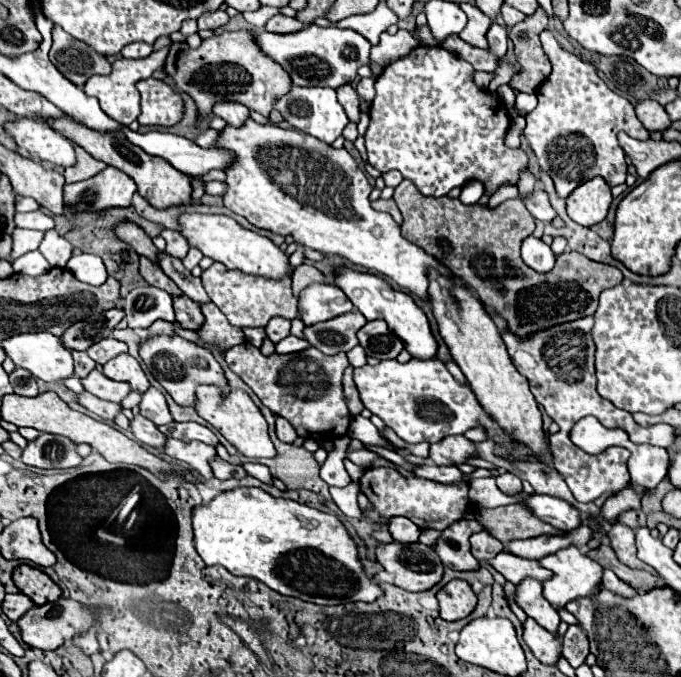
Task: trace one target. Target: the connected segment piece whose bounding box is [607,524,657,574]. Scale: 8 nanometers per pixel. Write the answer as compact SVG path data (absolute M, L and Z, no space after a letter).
M613 524L613 528L609 530L609 542L611 542L611 548L615 550L617 558L627 564L629 568L635 568L635 570L647 570L652 574L657 574L651 566L643 564L639 558L637 558L637 548L635 548L635 534L629 526L625 524Z

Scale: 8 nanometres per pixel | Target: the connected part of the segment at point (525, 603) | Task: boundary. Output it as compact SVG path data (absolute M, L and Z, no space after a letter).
M535 578L521 580L517 584L515 602L529 618L533 618L539 626L543 626L545 630L551 630L557 636L557 626L559 626L561 618L559 618L557 610L543 598L541 590L543 588L541 588L539 580L535 580Z

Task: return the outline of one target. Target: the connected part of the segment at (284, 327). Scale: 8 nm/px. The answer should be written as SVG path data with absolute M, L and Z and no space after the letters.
M273 318L269 324L267 324L267 338L277 344L279 340L287 338L291 334L291 322L289 320L283 320L283 318Z

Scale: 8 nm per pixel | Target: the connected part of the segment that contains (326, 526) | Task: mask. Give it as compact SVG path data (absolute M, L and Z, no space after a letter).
M235 488L215 496L207 506L195 508L193 530L195 550L207 566L217 564L227 568L235 576L255 578L283 596L315 602L319 606L345 602L375 602L379 596L383 596L379 584L365 574L365 568L359 560L357 544L337 516L319 512L293 500L273 498L259 488Z

